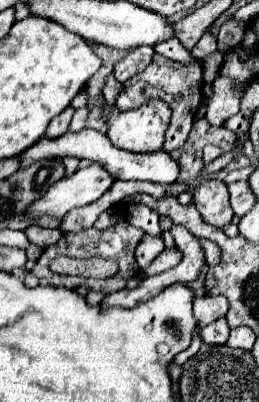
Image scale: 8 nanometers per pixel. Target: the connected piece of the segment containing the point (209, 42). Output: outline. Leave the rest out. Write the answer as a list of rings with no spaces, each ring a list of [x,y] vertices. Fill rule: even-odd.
[[[204,32],[204,36],[196,42],[192,54],[200,60],[200,58],[204,58],[204,56],[216,52],[216,50],[218,50],[218,48],[216,48],[216,36],[214,36],[212,32]]]

